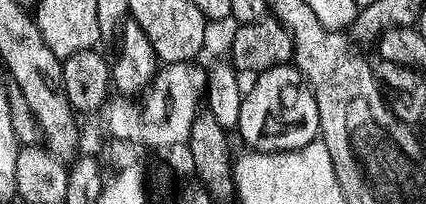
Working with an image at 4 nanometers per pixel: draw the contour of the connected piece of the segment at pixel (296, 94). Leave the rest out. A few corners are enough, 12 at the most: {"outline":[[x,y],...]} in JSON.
{"outline":[[274,66],[246,89],[237,134],[288,152],[319,135],[298,68]]}

